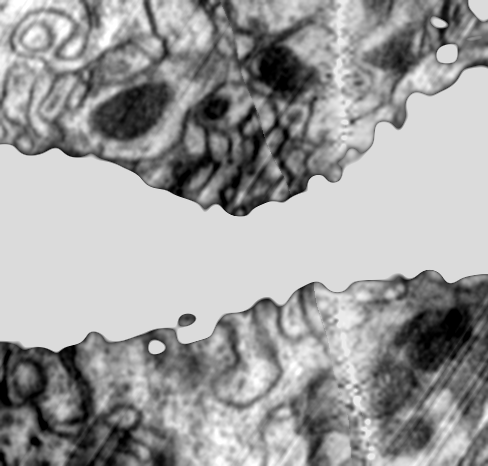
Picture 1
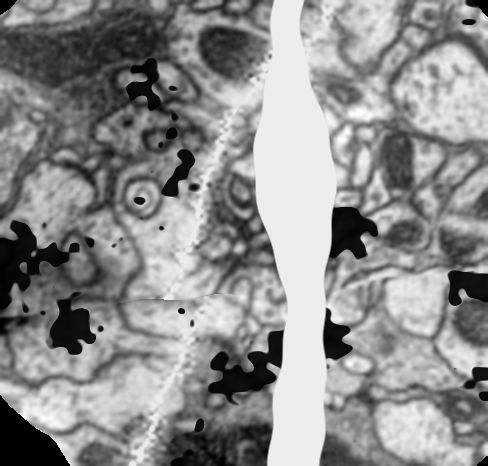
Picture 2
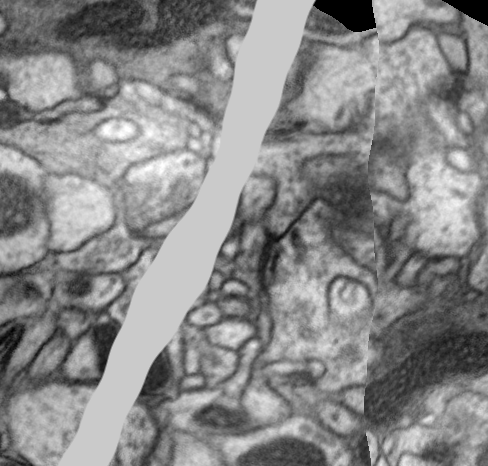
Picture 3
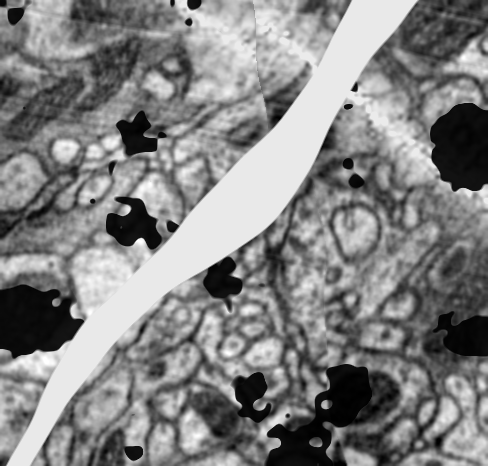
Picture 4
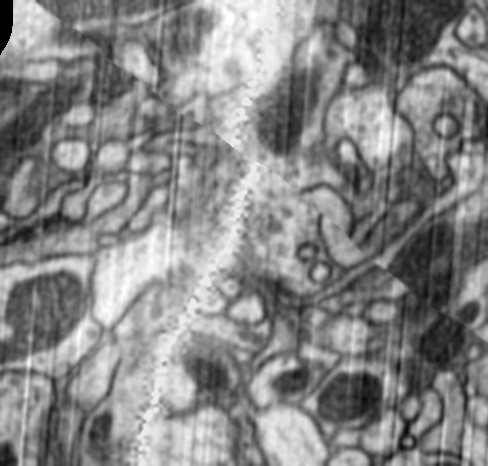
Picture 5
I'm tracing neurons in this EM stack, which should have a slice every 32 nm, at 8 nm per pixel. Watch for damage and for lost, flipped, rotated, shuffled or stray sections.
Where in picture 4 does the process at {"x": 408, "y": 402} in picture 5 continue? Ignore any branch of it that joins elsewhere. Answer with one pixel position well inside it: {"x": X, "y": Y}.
{"x": 427, "y": 409}

